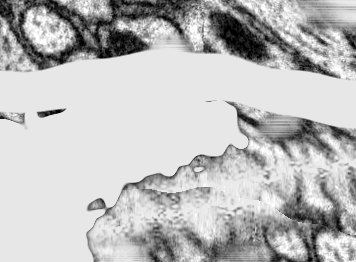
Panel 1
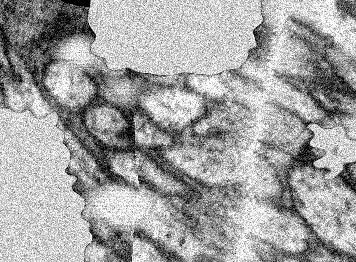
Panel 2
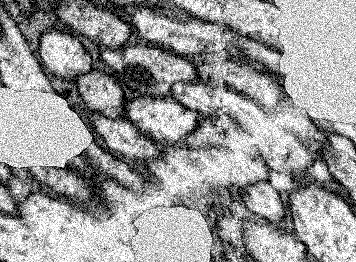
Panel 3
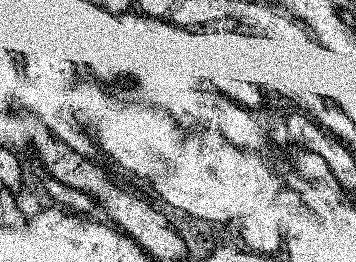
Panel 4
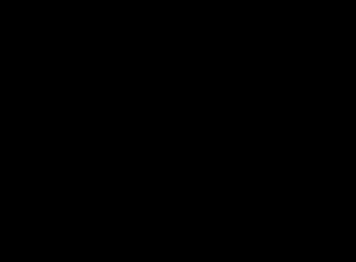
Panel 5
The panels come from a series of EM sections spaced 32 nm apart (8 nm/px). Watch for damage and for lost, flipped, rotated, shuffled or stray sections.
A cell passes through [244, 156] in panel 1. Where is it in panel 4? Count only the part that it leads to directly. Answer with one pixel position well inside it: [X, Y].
[248, 179]

